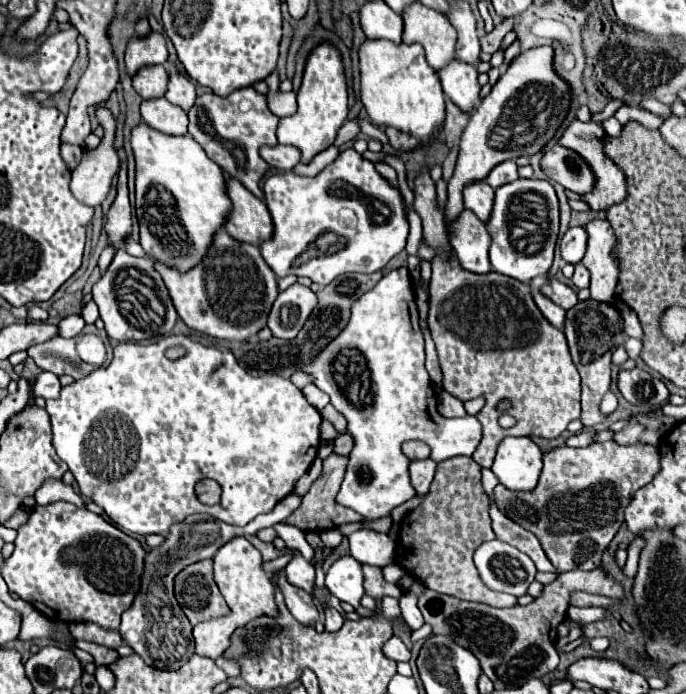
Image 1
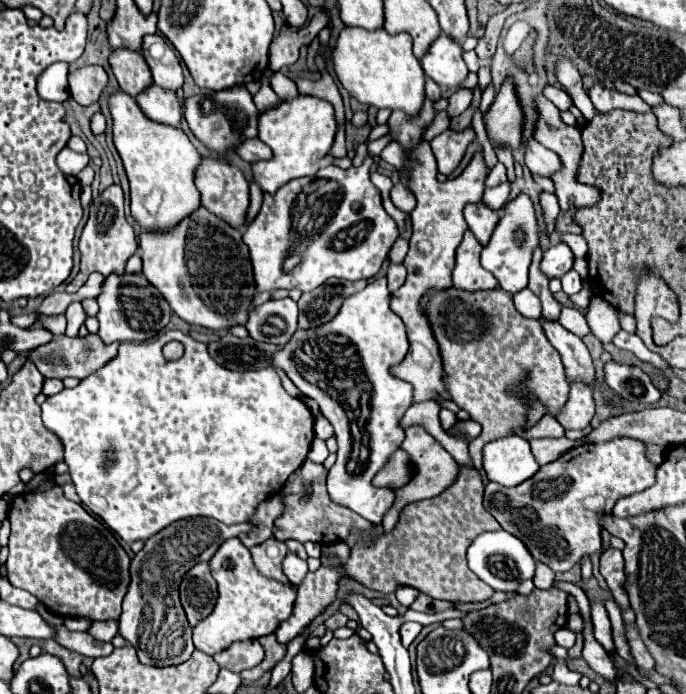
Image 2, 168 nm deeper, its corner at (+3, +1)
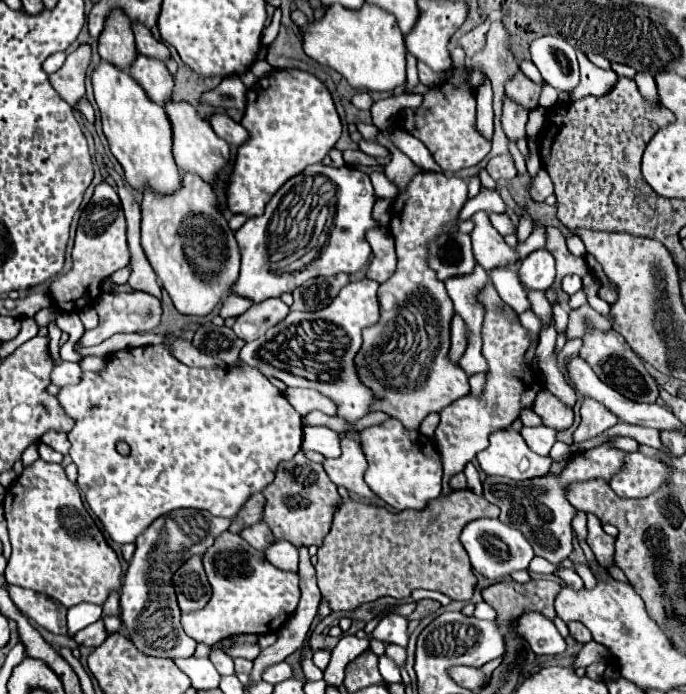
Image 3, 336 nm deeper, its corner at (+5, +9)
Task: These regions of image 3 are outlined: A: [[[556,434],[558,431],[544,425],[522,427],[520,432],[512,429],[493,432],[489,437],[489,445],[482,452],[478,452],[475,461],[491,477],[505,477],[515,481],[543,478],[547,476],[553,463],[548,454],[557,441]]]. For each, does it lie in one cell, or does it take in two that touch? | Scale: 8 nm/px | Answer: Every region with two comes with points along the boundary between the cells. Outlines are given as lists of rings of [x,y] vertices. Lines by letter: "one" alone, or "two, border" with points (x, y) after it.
A: two, border (518, 433), (536, 453), (548, 457)

